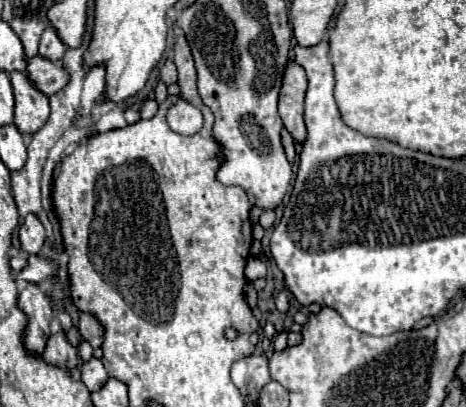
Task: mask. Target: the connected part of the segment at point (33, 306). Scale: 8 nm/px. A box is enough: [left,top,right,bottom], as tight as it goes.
[18,281,54,353]

